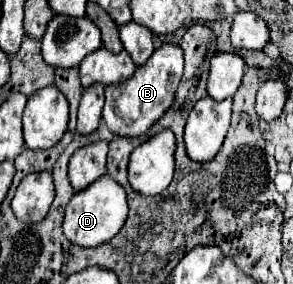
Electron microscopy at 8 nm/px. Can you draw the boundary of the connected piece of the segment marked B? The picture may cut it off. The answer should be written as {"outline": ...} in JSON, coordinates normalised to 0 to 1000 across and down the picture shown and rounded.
{"outline":[[[553,155],[498,225],[471,232],[457,268],[410,296],[362,303],[362,366],[348,394],[348,423],[369,458],[396,479],[478,479],[491,472],[594,359],[601,303],[621,275],[621,169],[594,155]]]}

